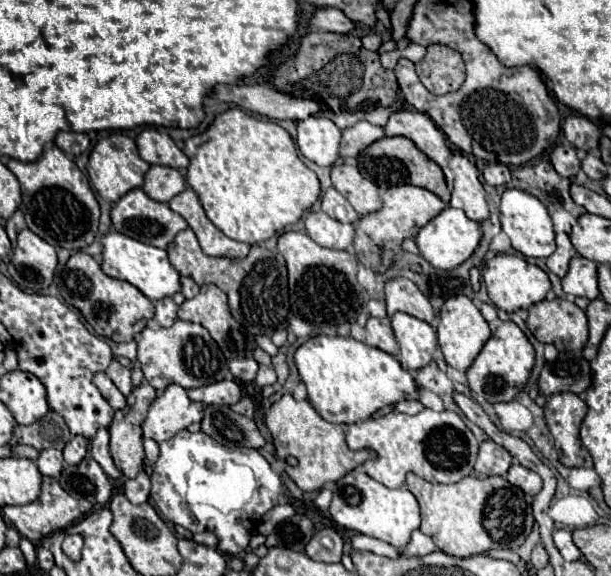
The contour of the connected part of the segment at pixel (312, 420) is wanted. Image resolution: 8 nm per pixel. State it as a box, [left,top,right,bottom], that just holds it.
[265,393,365,491]

